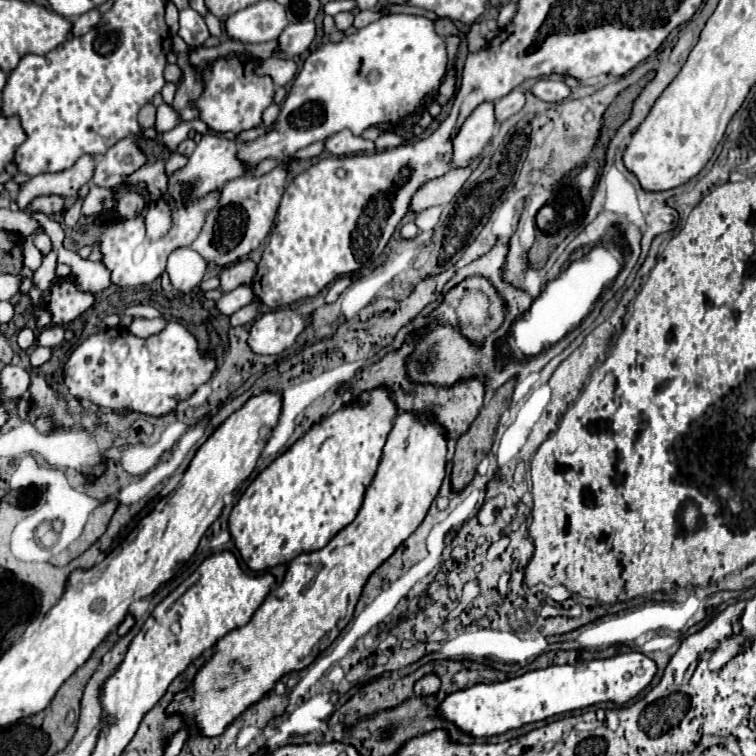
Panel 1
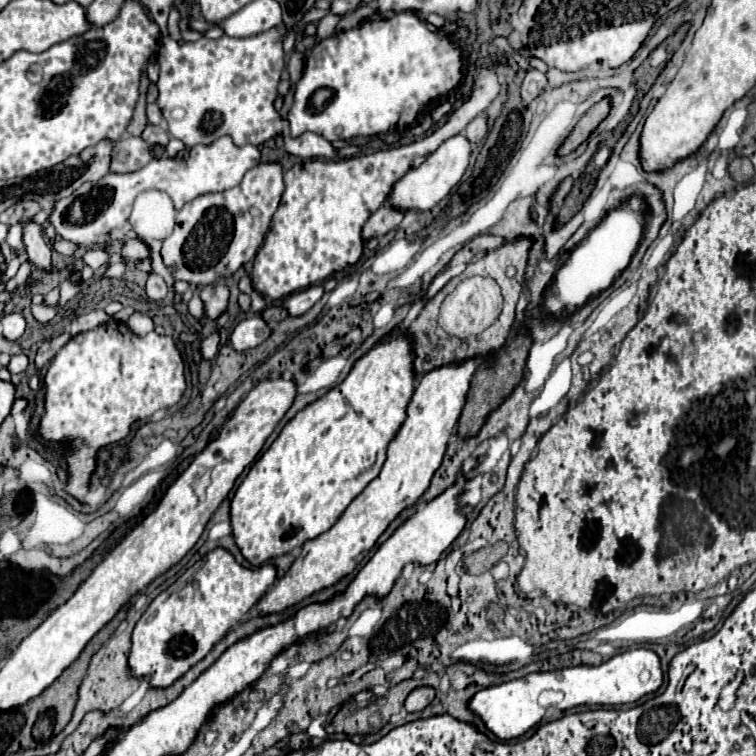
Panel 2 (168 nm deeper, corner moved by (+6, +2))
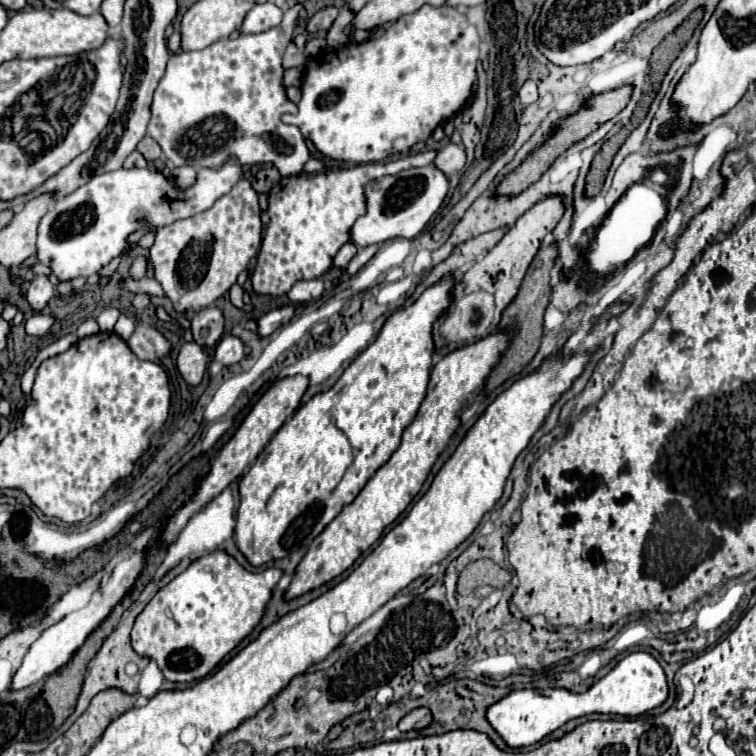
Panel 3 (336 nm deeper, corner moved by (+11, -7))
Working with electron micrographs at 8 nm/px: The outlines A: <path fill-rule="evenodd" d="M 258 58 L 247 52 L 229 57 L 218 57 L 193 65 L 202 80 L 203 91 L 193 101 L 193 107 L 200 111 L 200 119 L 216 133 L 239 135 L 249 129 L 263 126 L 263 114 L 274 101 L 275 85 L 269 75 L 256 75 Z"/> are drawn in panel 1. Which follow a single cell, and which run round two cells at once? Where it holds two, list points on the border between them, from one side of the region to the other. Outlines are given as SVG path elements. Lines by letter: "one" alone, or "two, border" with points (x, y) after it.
A: one

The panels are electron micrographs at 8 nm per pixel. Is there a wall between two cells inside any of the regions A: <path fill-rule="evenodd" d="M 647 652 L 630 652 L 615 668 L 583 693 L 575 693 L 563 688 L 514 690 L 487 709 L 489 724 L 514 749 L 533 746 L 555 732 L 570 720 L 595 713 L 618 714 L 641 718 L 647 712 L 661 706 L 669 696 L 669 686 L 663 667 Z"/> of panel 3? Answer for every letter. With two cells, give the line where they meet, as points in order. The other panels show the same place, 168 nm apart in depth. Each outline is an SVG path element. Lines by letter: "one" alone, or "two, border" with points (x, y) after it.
A: one

